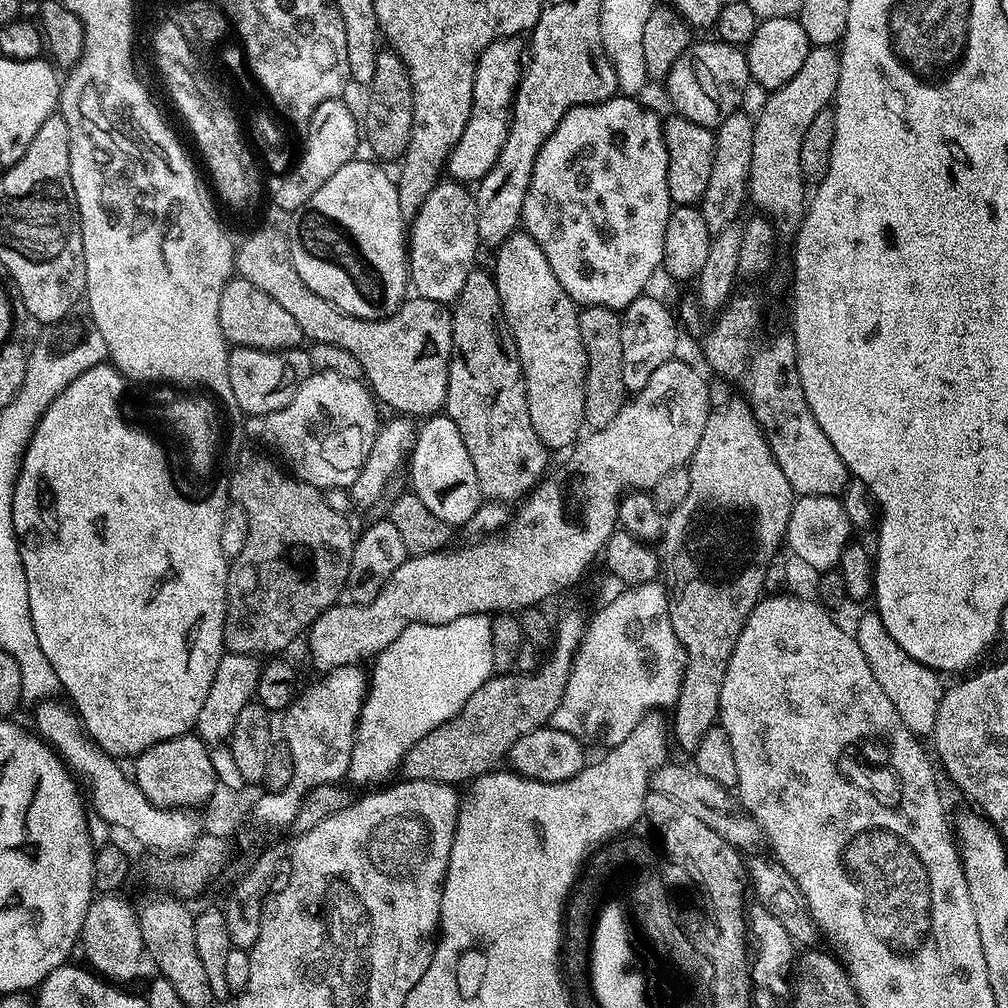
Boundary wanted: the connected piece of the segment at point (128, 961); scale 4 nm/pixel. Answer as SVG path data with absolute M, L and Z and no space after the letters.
M100 894L89 904L84 915L84 924L80 928L79 943L84 944L84 952L101 977L112 982L132 980L140 972L140 959L145 959L140 917L135 907L131 908L116 894Z

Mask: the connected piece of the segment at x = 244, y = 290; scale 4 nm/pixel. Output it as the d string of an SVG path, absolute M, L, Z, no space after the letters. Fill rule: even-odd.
M239 278L229 280L222 290L222 298L218 302L218 322L222 326L225 340L238 348L281 352L287 348L301 347L306 340L302 334L302 326L298 326L296 319L279 302L274 302L270 294L258 290L254 282Z

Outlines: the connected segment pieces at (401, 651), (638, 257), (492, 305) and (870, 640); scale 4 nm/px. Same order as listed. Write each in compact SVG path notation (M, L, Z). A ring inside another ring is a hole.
M487 615L459 616L445 624L411 624L379 656L370 668L368 697L356 723L356 737L350 754L347 779L356 784L384 780L404 763L404 756L426 734L452 720L466 706L470 694L494 674L492 667L492 621Z
M617 94L610 100L604 100L601 104L577 104L558 122L554 134L550 134L534 162L532 181L526 190L526 202L524 203L524 214L522 217L523 231L529 232L542 246L546 254L546 262L550 262L550 270L554 270L554 278L562 282L562 290L570 294L570 298L577 305L606 306L623 310L634 302L634 298L645 295L648 283L652 275L661 271L664 259L662 258L662 238L666 238L666 222L670 218L674 207L670 198L670 186L666 182L668 173L668 142L664 135L662 116L659 116L652 108L639 104L639 99L631 95Z
M473 268L466 278L466 286L462 286L462 294L451 309L452 361L448 371L446 415L454 422L454 426L458 426L462 442L466 442L466 450L470 450L470 462L474 462L474 474L478 474L481 497L492 502L519 501L541 483L545 475L543 472L548 468L550 452L530 422L524 371L512 332L504 317L502 302L498 298L496 277L491 271L483 272L482 268Z
M875 614L862 617L860 625L854 628L854 635L862 646L862 654L866 654L866 662L870 662L870 670L874 670L874 678L878 678L878 686L882 686L882 690L886 690L886 698L894 702L904 727L917 738L931 737L938 718L938 706L946 691L945 685L940 685L941 677L934 669L910 658L910 654L890 638L886 626L882 626Z

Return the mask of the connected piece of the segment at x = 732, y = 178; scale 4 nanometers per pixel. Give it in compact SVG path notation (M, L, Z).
M744 110L732 112L720 127L715 129L716 149L714 162L710 166L710 182L706 182L706 194L698 205L702 218L706 218L706 226L713 234L737 223L736 215L739 214L744 200L746 204L750 158L754 154L755 129L753 117L751 115L748 117Z

